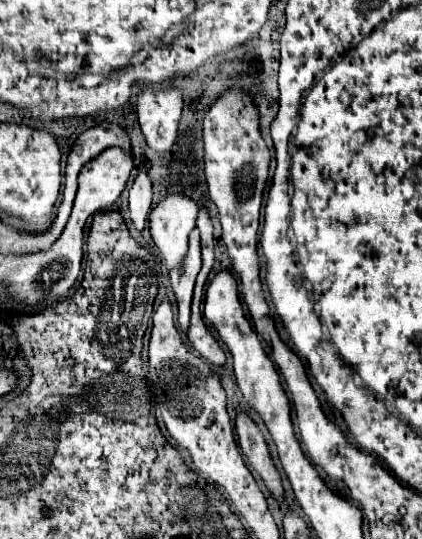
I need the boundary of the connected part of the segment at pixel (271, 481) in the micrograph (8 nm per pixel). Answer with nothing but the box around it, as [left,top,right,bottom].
[235,413,283,501]

